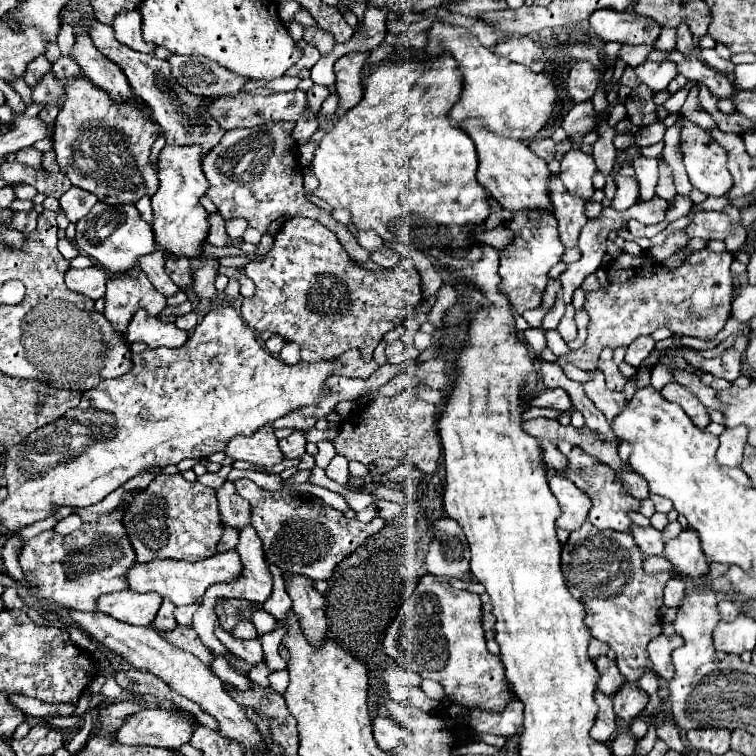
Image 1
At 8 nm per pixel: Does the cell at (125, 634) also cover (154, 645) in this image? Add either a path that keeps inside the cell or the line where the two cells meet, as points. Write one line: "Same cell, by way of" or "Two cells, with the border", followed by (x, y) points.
Same cell, by way of (152, 641)

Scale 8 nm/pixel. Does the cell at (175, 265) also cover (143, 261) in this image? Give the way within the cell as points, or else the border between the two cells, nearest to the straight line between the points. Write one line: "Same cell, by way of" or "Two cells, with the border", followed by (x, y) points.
Two cells, with the border (163, 252), (164, 260), (166, 260), (166, 272), (169, 274), (169, 277), (180, 287), (180, 291)

